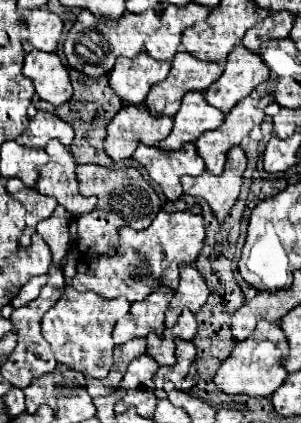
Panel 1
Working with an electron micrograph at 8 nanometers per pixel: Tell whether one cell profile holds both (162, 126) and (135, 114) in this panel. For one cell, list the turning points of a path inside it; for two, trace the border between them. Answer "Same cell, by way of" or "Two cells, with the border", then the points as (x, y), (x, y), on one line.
Same cell, by way of (147, 126)

